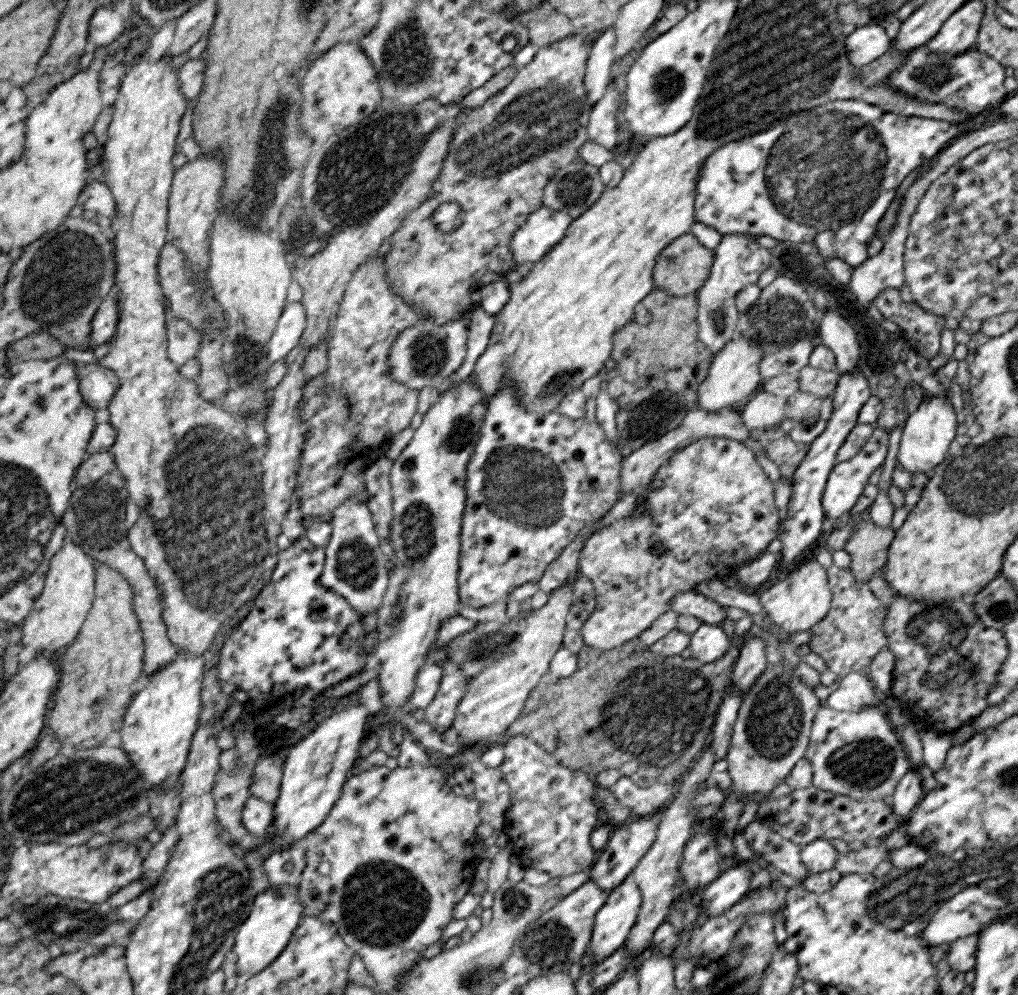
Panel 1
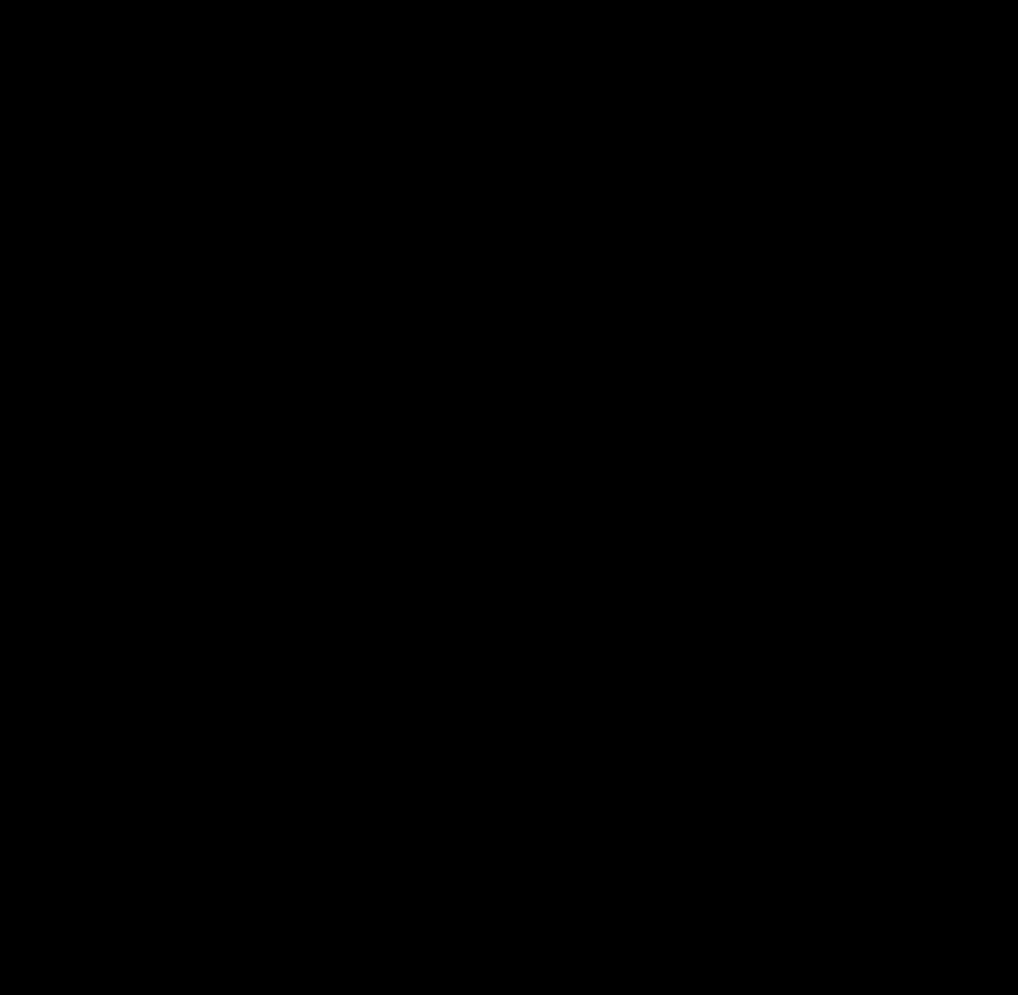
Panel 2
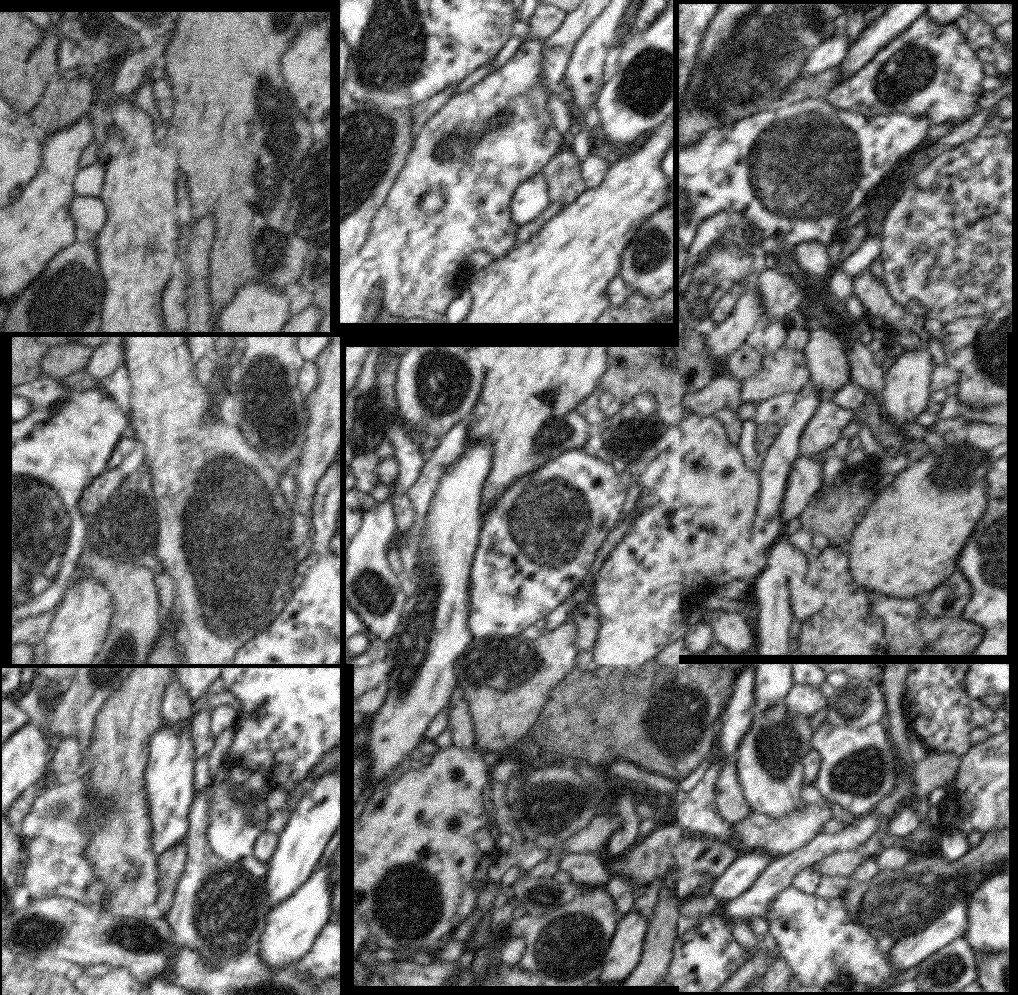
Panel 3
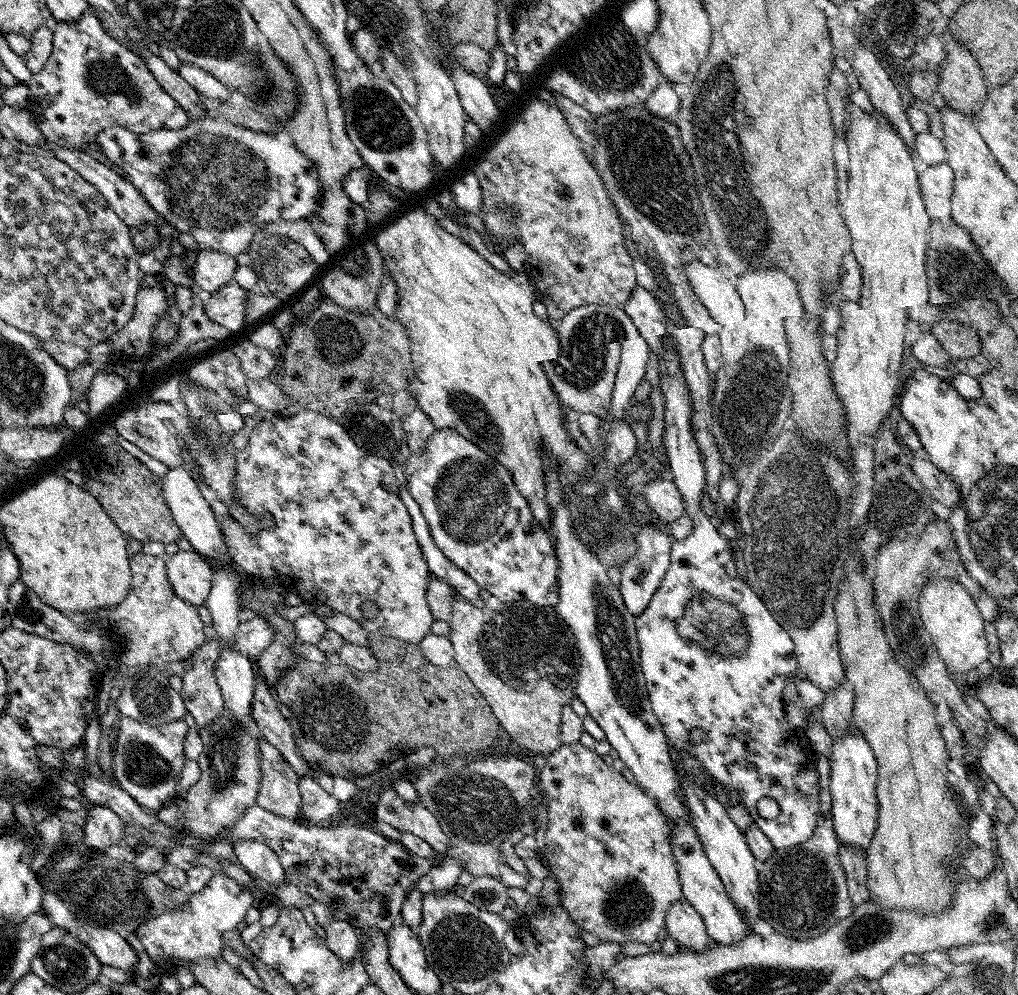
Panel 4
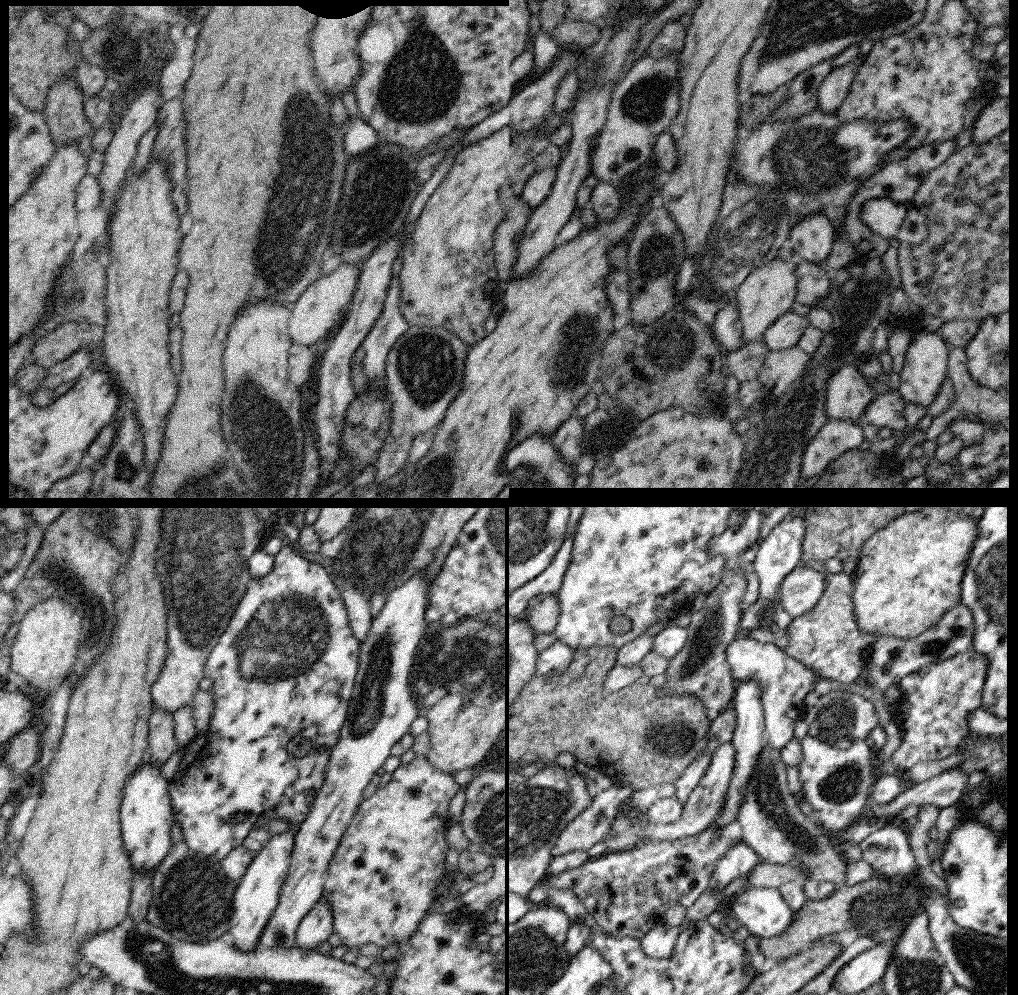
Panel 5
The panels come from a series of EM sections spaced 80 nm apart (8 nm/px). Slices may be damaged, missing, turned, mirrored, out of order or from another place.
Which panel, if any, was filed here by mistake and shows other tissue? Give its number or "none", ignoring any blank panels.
none

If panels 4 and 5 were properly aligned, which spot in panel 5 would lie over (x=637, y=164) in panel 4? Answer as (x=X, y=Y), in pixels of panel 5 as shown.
(x=385, y=188)

